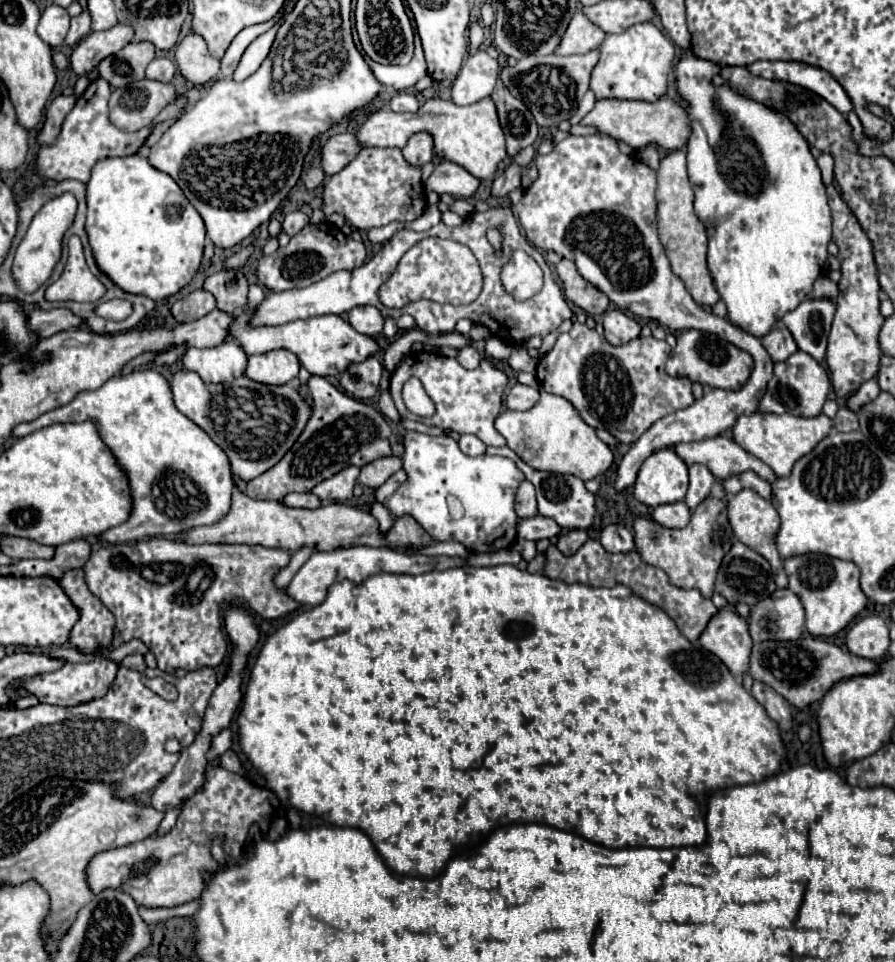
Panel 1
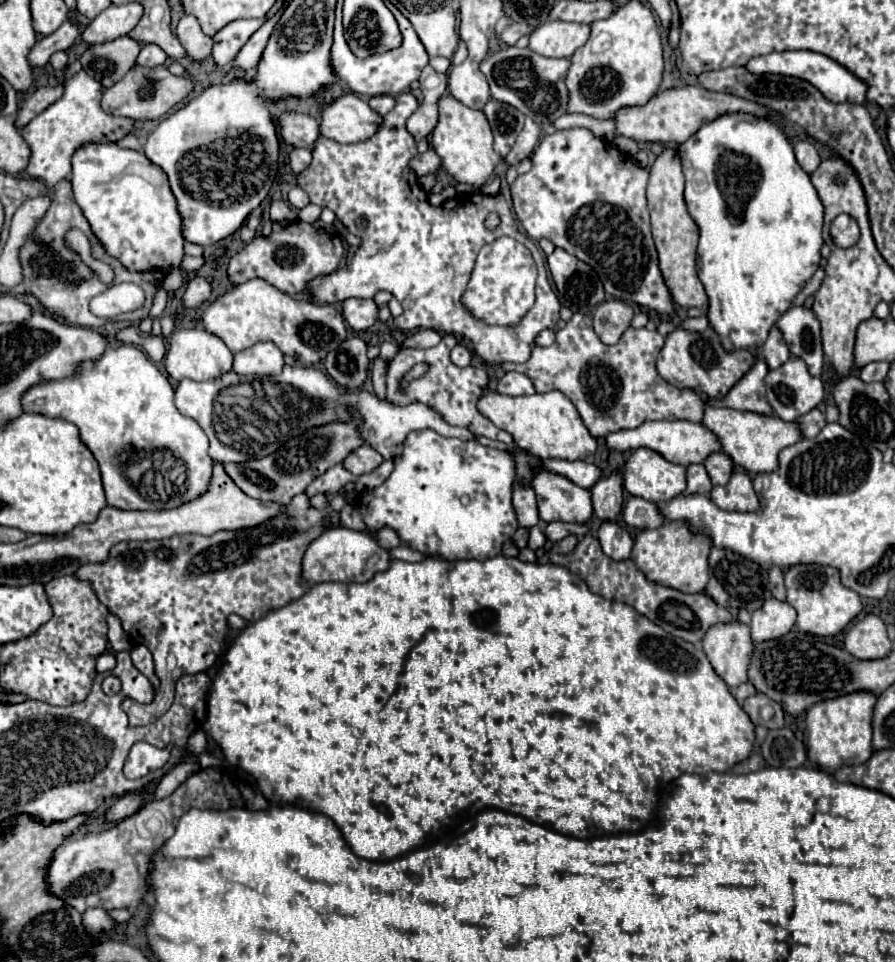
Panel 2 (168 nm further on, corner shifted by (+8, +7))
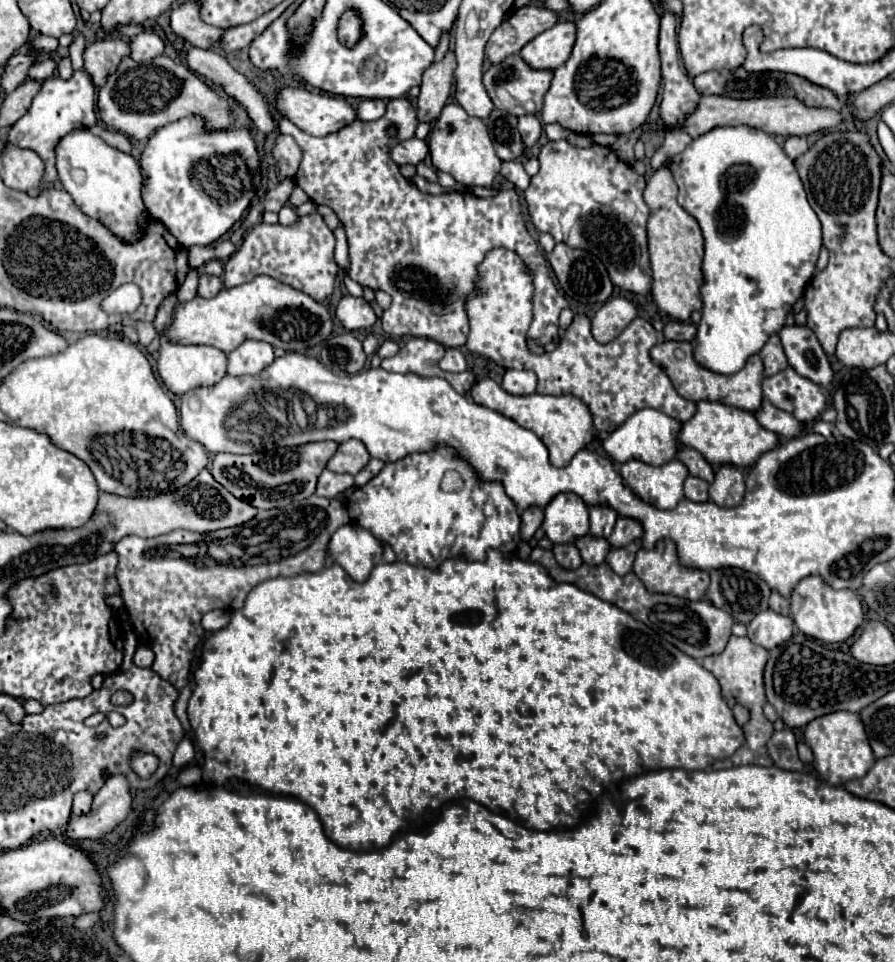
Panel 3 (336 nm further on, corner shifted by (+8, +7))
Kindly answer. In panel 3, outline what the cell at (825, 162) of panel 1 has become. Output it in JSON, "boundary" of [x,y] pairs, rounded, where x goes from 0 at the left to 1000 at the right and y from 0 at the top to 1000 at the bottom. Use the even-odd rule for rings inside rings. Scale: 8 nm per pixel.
{"boundary":[[[883,141],[883,143],[876,148],[876,158],[878,158],[885,166],[889,166],[889,164],[896,162],[896,160],[901,160],[901,158],[903,158],[903,148],[901,148],[901,143]]]}

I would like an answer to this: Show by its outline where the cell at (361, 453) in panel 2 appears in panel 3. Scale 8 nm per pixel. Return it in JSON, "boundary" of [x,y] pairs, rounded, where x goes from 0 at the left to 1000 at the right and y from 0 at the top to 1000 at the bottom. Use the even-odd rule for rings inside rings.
{"boundary":[[[389,457],[378,464],[378,470],[369,476],[366,484],[371,491],[389,491],[400,493],[413,478],[413,472],[409,470],[409,464],[402,457]]]}

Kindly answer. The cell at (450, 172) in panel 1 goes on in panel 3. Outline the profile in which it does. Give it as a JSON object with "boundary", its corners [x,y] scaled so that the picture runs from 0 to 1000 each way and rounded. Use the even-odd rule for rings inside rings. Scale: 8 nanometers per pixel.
{"boundary":[[[458,143],[458,146],[454,146],[454,148],[442,150],[436,160],[438,160],[438,166],[440,166],[442,170],[447,170],[447,173],[449,173],[449,170],[460,170],[460,173],[465,173],[465,170],[474,168],[474,164],[476,164],[476,160],[478,160],[478,150],[476,150],[474,146]]]}

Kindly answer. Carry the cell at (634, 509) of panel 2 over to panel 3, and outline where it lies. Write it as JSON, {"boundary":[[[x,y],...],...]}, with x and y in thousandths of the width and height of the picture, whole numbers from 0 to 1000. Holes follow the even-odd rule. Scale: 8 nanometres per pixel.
{"boundary":[[[691,536],[688,547],[679,559],[682,565],[704,565],[706,561],[717,559],[717,545],[702,536]]]}

